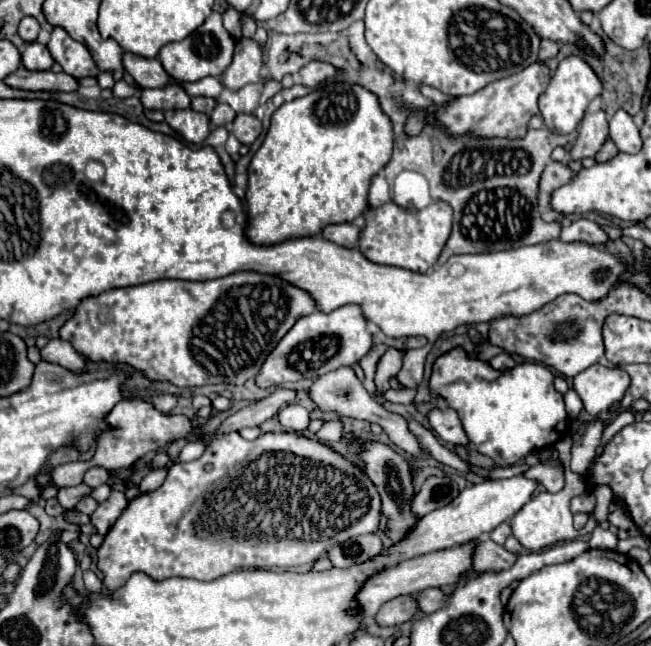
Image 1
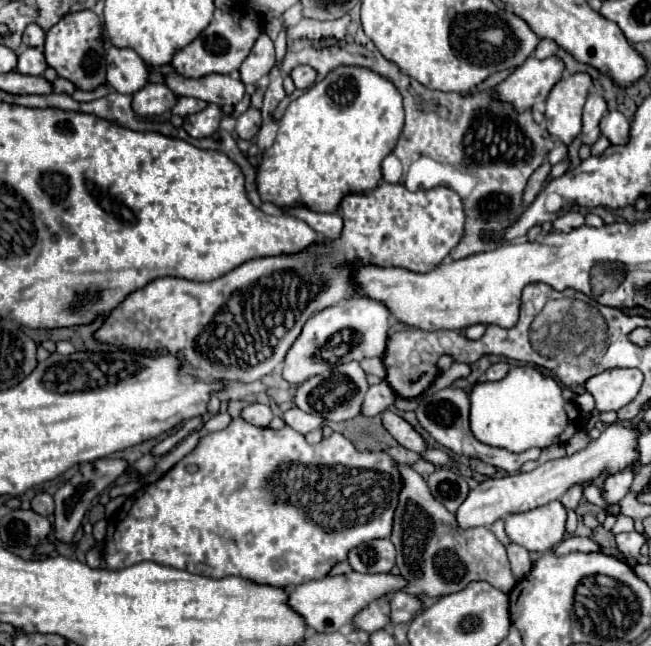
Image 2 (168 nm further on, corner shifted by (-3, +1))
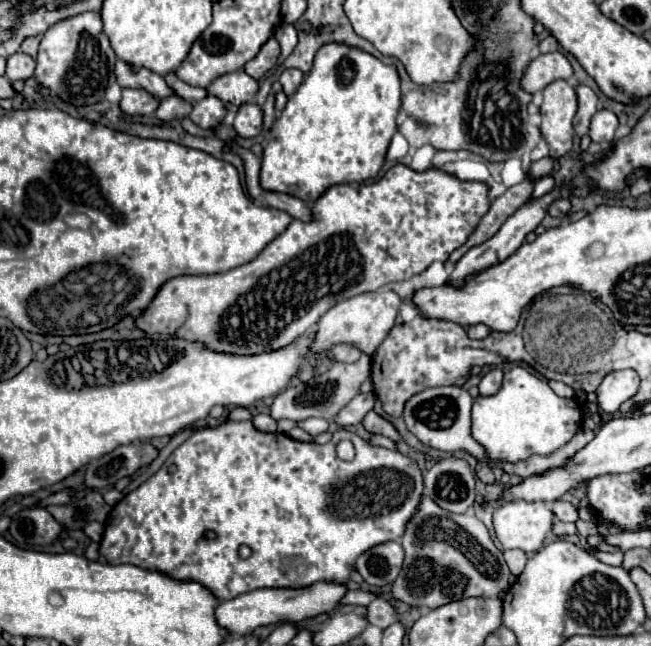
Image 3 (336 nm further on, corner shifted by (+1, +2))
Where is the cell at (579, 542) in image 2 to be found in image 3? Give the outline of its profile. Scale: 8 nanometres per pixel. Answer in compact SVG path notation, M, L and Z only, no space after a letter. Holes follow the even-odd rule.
M591 549L591 553L593 553L599 561L607 563L607 565L615 565L615 567L619 567L619 565L623 563L623 551L615 551L615 553L601 553L601 551L597 551L597 549Z

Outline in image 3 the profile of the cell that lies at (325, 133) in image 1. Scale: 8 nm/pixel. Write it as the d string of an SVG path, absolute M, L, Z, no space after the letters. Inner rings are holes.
M345 43L323 45L313 61L311 71L289 97L285 109L277 117L269 143L263 151L261 185L267 191L291 193L293 197L315 201L325 189L337 183L361 183L375 179L383 167L387 147L397 131L397 113L401 107L399 73L395 65L381 63L363 49Z

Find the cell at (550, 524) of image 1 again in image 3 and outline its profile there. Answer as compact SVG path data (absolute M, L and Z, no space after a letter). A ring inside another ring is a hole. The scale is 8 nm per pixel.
M509 501L495 509L493 527L503 549L535 553L551 533L553 511L543 501Z

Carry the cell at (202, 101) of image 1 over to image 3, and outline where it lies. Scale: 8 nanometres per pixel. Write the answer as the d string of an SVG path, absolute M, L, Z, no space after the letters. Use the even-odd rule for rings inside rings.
M167 97L159 103L155 117L161 121L171 121L171 119L183 119L191 113L191 103L181 99L181 97Z

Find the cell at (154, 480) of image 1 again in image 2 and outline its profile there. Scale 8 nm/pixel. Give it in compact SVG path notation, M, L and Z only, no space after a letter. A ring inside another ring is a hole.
M249 404L241 410L241 418L253 426L259 426L259 428L265 428L273 414L271 414L271 408L267 404Z

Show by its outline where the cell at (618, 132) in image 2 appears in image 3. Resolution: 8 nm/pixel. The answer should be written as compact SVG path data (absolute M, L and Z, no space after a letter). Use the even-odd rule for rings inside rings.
M601 109L591 117L591 127L589 127L589 137L595 143L611 143L615 137L615 129L617 129L617 117L613 111Z

